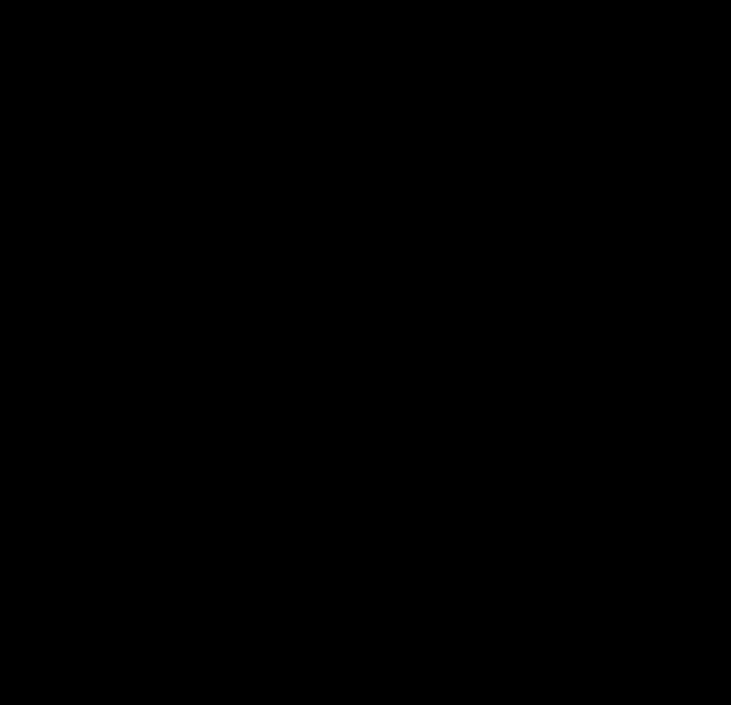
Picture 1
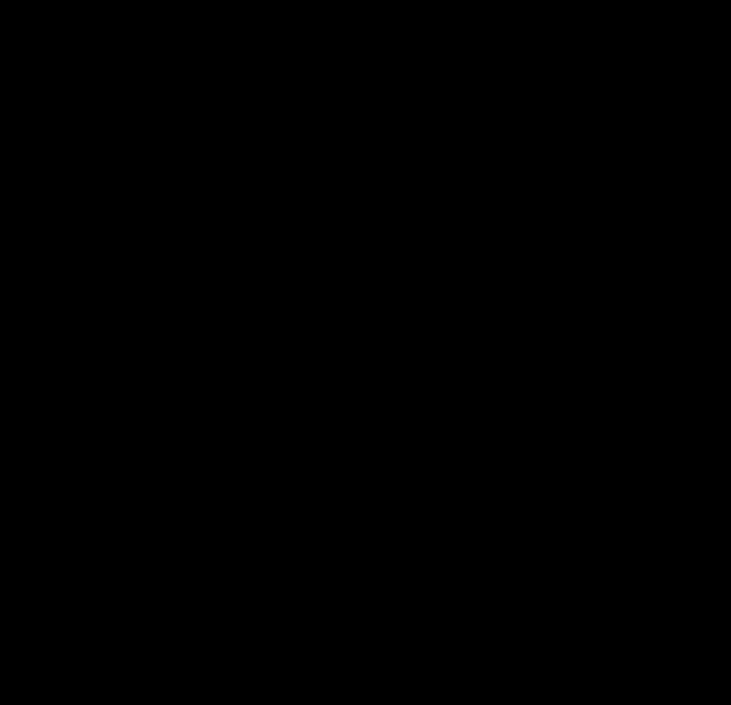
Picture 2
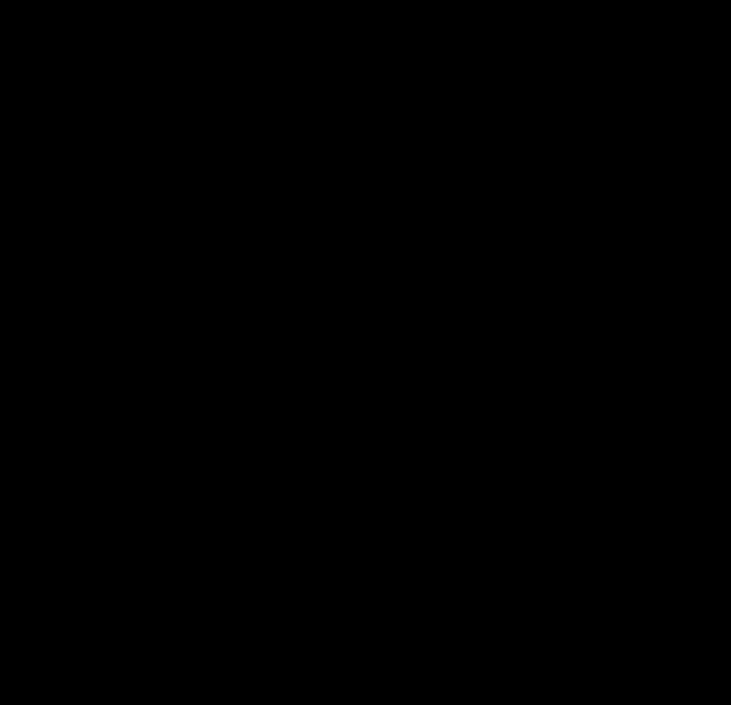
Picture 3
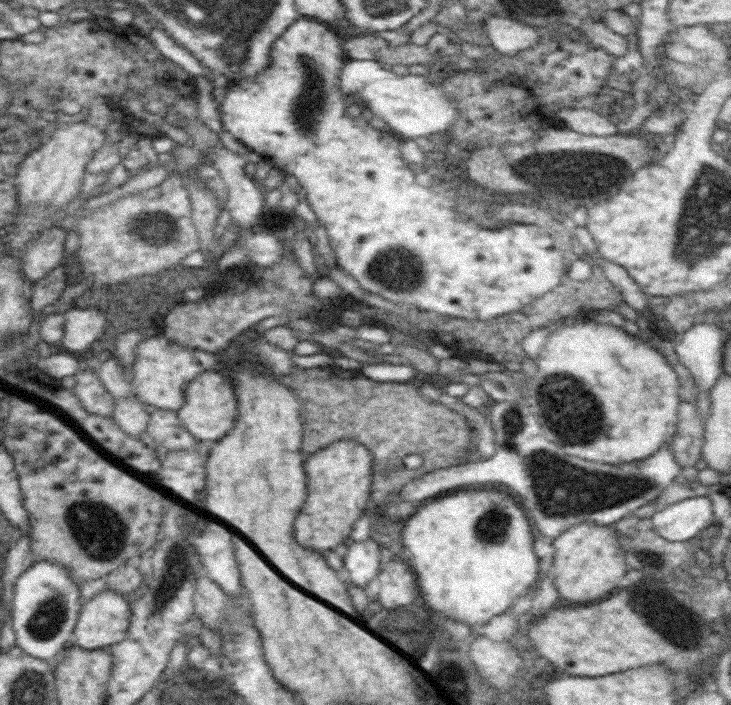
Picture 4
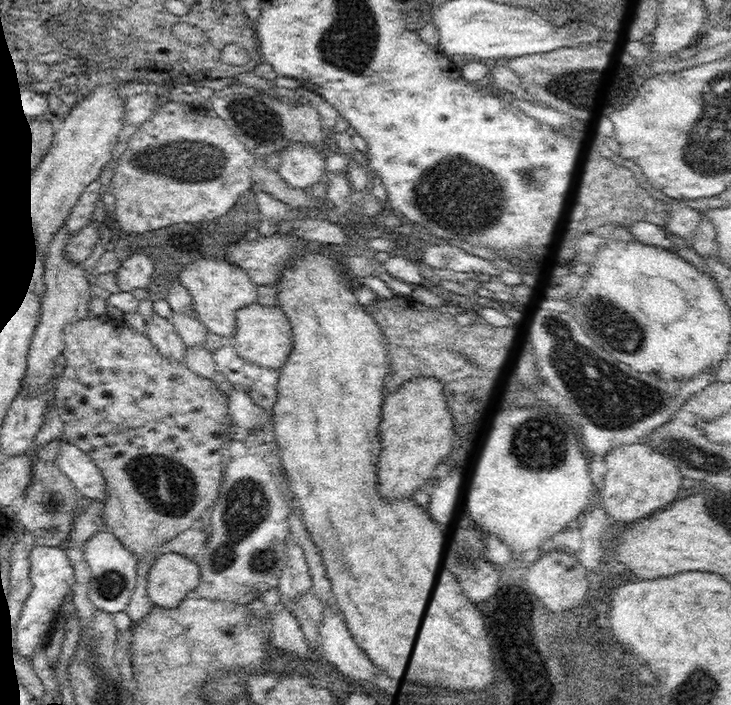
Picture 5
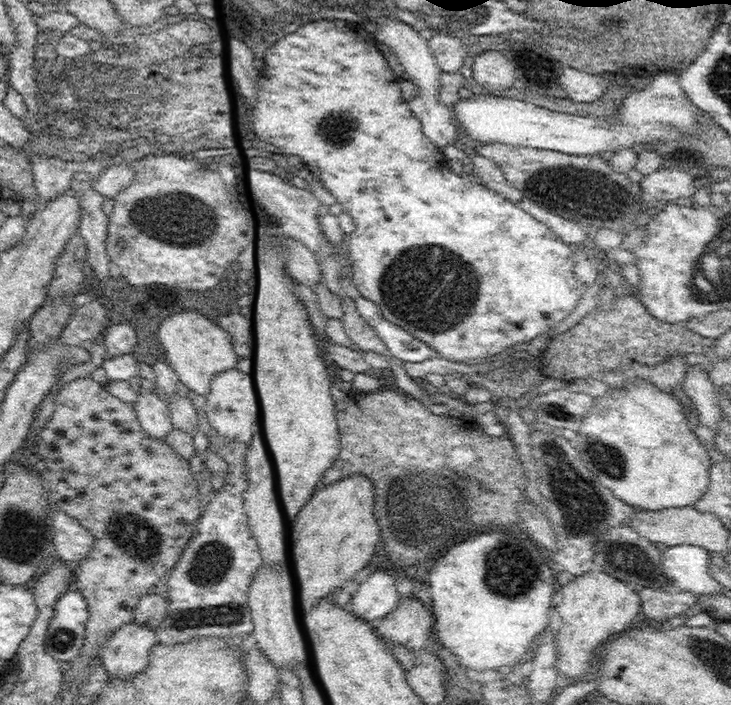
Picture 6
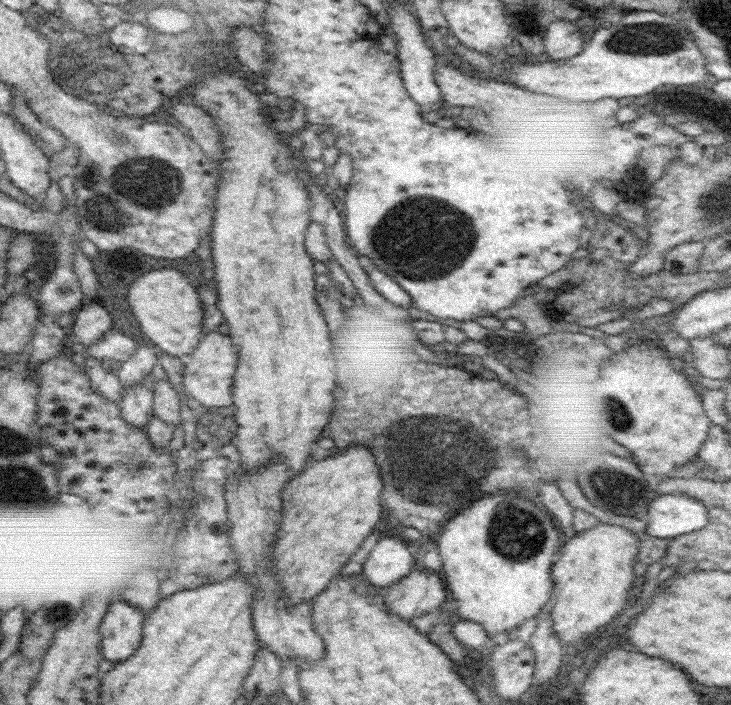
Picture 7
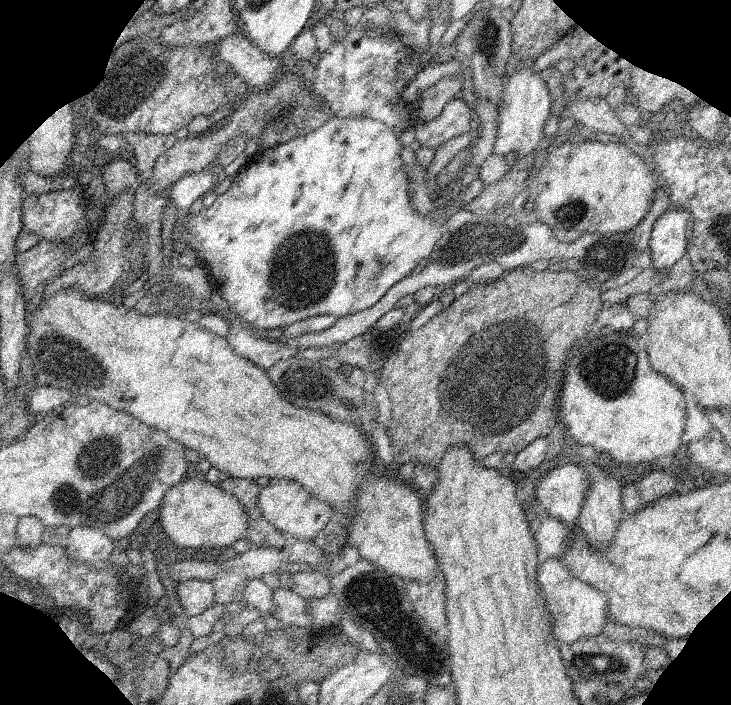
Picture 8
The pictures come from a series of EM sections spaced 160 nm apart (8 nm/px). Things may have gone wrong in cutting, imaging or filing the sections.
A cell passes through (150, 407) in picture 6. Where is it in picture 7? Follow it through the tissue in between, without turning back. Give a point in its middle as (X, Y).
(138, 401)

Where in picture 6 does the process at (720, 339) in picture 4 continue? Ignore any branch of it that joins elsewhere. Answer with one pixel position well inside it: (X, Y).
(728, 347)

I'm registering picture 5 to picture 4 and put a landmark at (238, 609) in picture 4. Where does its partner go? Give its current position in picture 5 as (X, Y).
(310, 554)

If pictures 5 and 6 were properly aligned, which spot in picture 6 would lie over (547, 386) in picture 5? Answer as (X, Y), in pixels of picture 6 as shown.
(529, 497)

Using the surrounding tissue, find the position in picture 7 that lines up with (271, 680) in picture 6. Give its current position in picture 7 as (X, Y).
(262, 642)

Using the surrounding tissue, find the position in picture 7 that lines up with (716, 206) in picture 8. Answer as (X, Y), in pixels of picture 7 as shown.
(708, 541)

